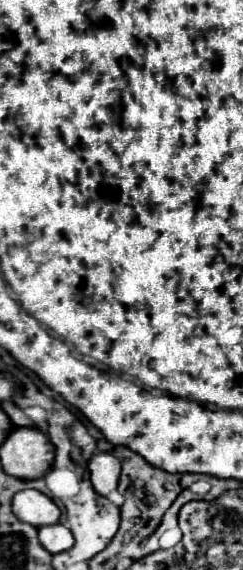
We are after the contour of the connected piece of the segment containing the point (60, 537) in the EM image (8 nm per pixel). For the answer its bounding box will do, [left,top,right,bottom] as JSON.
[39,524,75,554]

